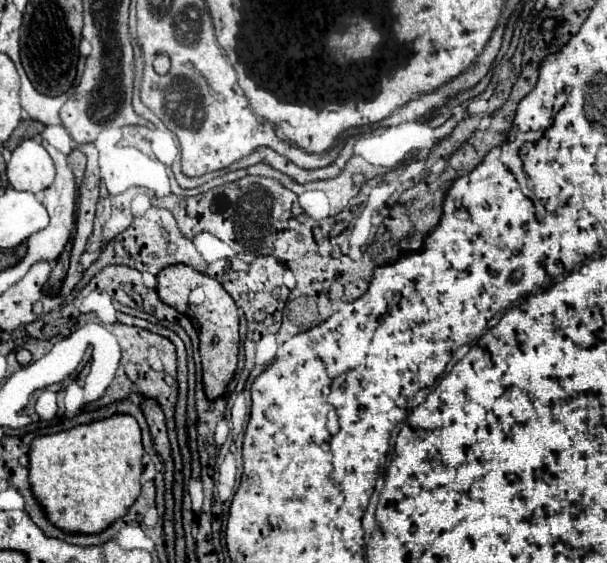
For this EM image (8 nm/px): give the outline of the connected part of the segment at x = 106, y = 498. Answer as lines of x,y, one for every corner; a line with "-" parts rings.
114,414
96,422
80,424
70,430
36,436
30,444
30,484
42,504
48,518
66,532
94,534
108,528
116,518
124,516
140,494
140,474
142,474
142,430
134,416

